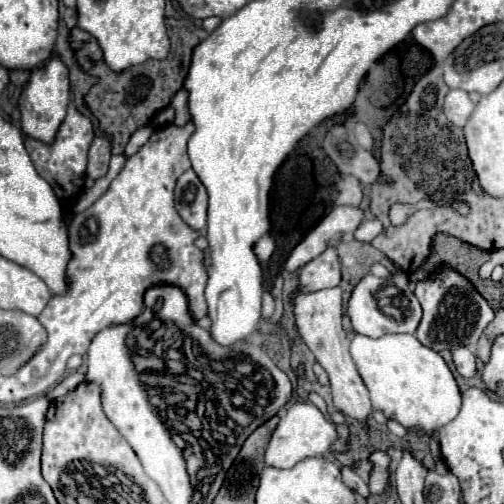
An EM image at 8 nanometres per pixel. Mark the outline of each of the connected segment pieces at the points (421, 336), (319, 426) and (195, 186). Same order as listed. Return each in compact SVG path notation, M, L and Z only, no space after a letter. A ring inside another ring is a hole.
M449 267L441 269L431 279L417 283L415 297L423 307L423 317L415 335L425 347L435 351L455 349L457 345L475 345L495 315L487 301L473 289L473 285L469 285L465 277Z
M299 401L293 403L285 415L281 415L281 421L269 441L267 453L265 453L265 463L271 467L279 467L279 469L291 469L295 463L307 459L307 457L315 457L315 455L323 455L331 449L331 445L337 439L337 429L333 425L333 421L329 421L313 403L309 401Z
M193 169L185 171L175 185L175 209L181 219L195 231L205 229L205 209L207 209L207 193Z

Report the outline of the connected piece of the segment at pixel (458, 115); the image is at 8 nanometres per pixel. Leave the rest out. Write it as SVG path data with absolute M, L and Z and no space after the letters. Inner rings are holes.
M451 89L451 91L447 93L445 105L443 105L443 113L445 113L445 117L447 117L453 125L463 127L465 121L469 119L469 115L473 113L473 109L475 109L475 105L471 103L471 99L469 99L469 95L467 95L465 91L461 91L461 89Z

